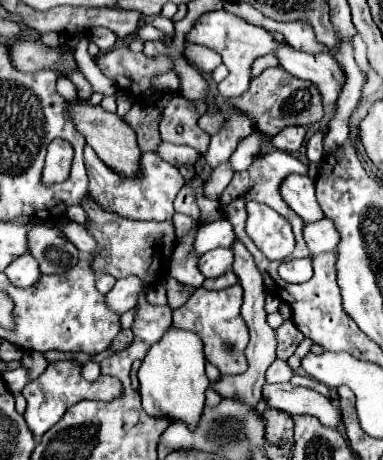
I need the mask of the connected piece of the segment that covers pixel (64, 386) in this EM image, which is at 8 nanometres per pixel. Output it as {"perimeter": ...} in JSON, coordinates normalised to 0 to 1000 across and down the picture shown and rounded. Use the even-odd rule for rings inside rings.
{"perimeter":[[[151,785],[151,789],[131,789],[120,798],[120,807],[78,828],[63,846],[57,859],[73,872],[73,885],[63,893],[63,911],[78,928],[78,937],[89,941],[89,950],[110,950],[136,924],[151,920],[151,911],[167,902],[167,893],[178,885],[188,885],[193,876],[214,872],[214,867],[245,867],[245,872],[292,872],[308,867],[319,859],[319,841],[308,824],[292,824],[287,815],[261,815],[251,828],[225,828],[214,820],[214,793],[198,793],[188,785]]]}

